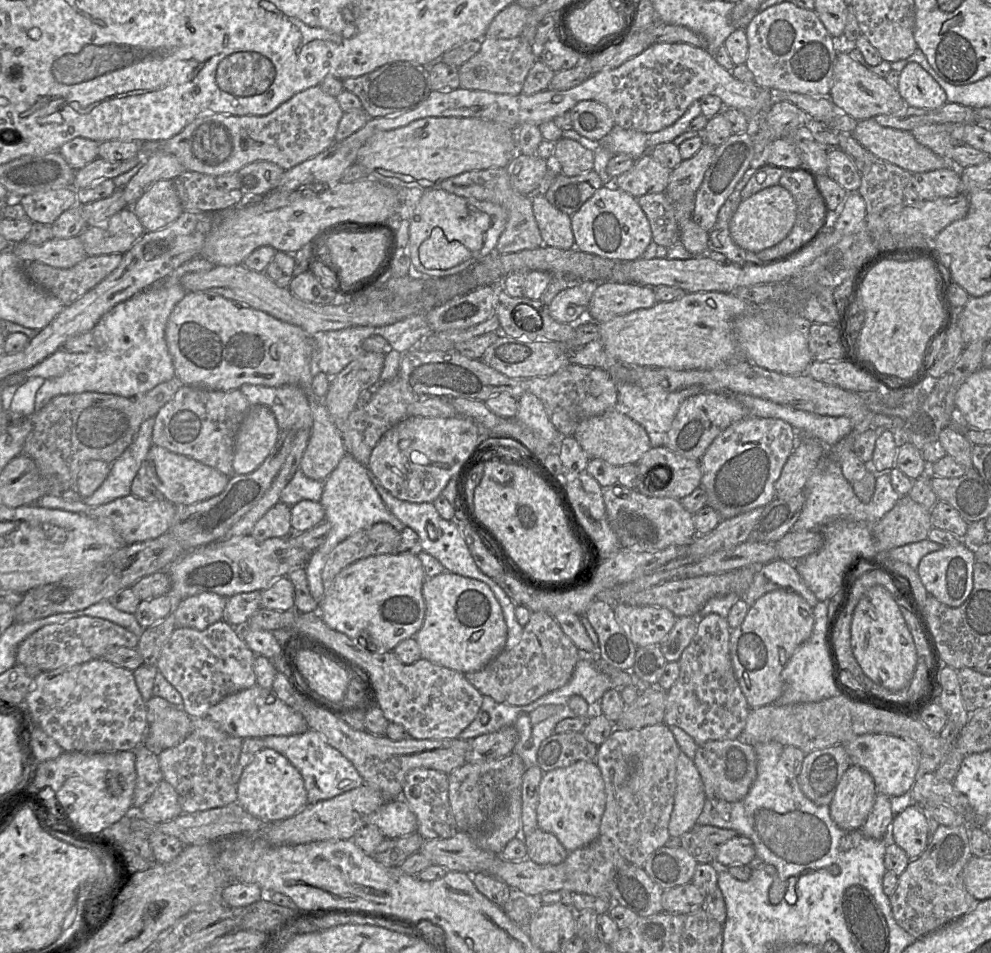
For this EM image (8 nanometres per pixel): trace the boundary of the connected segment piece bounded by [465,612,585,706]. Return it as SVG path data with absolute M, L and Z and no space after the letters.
M531 612L530 619L528 623L523 627L522 638L517 645L510 649L504 649L498 656L496 656L492 661L490 661L483 669L475 672L465 673L465 678L484 696L490 696L498 703L505 703L514 706L523 706L532 703L541 696L556 690L563 685L565 685L571 678L575 665L577 661L585 655L582 655L581 651L577 646L567 637L562 629L560 628L558 622L555 620L554 616L548 612Z

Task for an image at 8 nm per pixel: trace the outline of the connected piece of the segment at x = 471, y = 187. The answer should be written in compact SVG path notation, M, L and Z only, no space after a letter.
M507 167L464 172L442 181L437 187L457 196L498 204L507 211L507 222L498 239L495 253L509 254L534 249L543 244L543 239L533 214L531 197L514 189L507 173Z

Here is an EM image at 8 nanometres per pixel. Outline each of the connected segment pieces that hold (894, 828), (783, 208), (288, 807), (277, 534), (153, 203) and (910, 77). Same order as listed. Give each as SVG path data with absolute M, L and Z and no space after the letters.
M922 806L907 807L891 823L891 841L911 859L918 858L929 843L927 816Z
M780 184L770 186L742 200L730 220L730 235L738 246L757 253L783 241L795 224L796 215L797 205L792 194Z
M263 748L241 774L237 784L237 803L249 814L273 823L295 816L308 805L308 800L300 772L280 753Z
M278 502L255 524L250 535L257 540L266 540L287 537L291 533L291 507Z
M161 179L131 207L141 221L145 232L162 229L174 222L184 211L173 180Z
M911 62L900 73L898 92L907 106L936 109L947 103L945 91L919 64Z

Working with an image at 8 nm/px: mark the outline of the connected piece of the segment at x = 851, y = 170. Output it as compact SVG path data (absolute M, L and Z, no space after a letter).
M841 149L828 152L827 174L848 193L857 192L861 185L861 175L850 157Z

